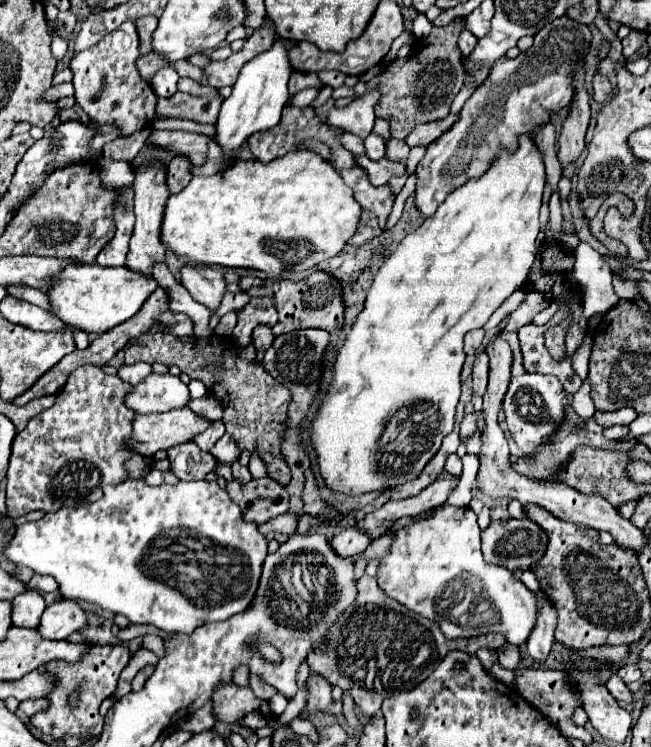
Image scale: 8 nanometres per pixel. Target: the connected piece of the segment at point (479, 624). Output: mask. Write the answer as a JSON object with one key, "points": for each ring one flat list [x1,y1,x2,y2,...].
{"points":[[442,504,434,508,426,518,396,530,390,552,380,560,376,580,378,588,384,594,408,606,408,610,414,610,416,614,438,622,446,638,472,638,484,636,488,632,500,632,510,644,520,646,528,640,534,628,534,618,538,610,536,594,530,592,520,580,514,580,510,570,488,564,482,558,480,528,476,522,476,514,470,508]]}

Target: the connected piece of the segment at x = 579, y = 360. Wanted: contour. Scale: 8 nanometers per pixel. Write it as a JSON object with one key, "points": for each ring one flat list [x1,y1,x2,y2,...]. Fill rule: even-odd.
{"points":[[586,336,581,346,574,353,572,358,572,367,579,377,584,381,588,375,588,364,591,354,593,340,590,336]]}

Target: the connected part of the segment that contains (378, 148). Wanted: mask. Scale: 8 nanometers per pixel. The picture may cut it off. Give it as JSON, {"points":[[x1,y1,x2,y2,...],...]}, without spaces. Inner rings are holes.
{"points":[[370,134,366,140,364,140,364,148,366,148,366,156,370,160,380,160,384,158,384,142,380,136,376,134]]}

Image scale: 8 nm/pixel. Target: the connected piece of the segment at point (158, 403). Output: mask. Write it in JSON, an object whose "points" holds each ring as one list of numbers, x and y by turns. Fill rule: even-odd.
{"points":[[150,374,126,394,124,402,136,414,166,412,172,408,182,408,190,400,188,386,172,374]]}

